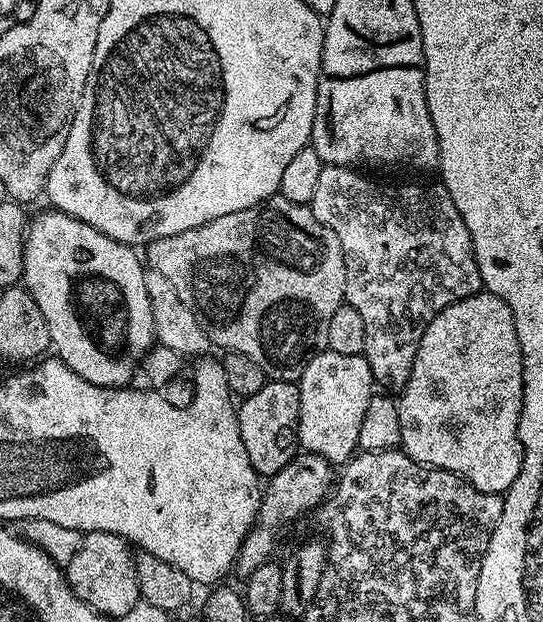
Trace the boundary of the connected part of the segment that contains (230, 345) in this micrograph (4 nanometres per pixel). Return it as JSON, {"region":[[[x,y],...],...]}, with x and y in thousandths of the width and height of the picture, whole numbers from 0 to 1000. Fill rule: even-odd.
{"region":[[[516,315],[490,320],[490,323],[471,328],[464,334],[449,334],[442,341],[420,341],[420,347],[398,347],[398,354],[383,354],[383,360],[368,360],[368,367],[346,367],[346,373],[324,373],[324,379],[302,379],[287,387],[274,391],[265,402],[265,415],[273,423],[274,432],[297,437],[324,469],[324,476],[331,476],[331,482],[339,482],[339,490],[346,494],[346,502],[354,502],[354,508],[361,508],[361,514],[368,521],[372,532],[387,542],[389,551],[396,558],[403,556],[403,564],[422,566],[425,569],[440,569],[442,572],[457,572],[457,579],[464,579],[484,595],[492,609],[508,614],[547,614],[554,608],[560,592],[567,592],[567,579],[575,579],[587,566],[600,561],[604,553],[604,519],[611,516],[611,506],[619,502],[619,495],[634,490],[637,476],[637,432],[634,431],[634,405],[626,399],[626,386],[619,386],[619,373],[611,373],[597,360],[589,360],[589,354],[582,354],[582,347],[571,339],[569,331],[554,331],[552,328],[538,328],[538,322],[523,322]]]}

